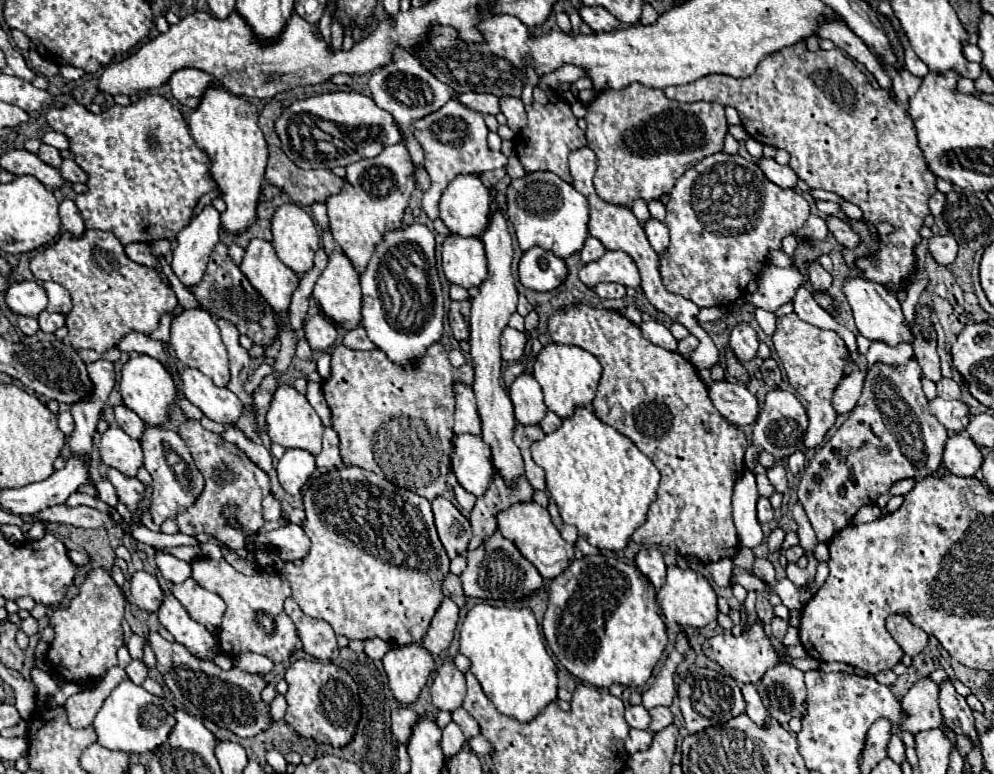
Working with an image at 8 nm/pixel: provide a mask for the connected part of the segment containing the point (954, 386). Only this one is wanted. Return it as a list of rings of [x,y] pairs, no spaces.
[[[940,379],[936,383],[936,387],[938,387],[938,397],[942,397],[942,399],[962,399],[960,387],[954,379]]]

